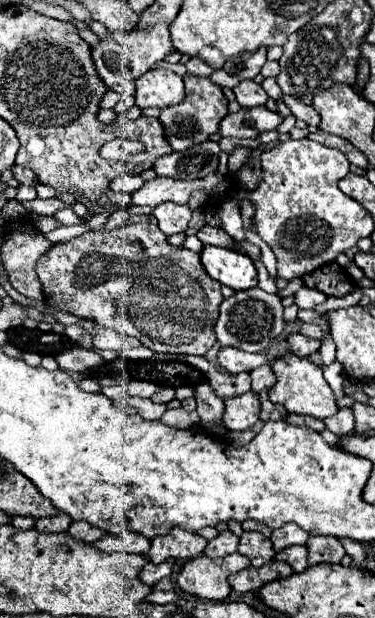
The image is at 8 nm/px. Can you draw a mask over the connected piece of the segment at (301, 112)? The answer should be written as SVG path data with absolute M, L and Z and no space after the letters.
M284 96L282 100L284 100L284 104L290 108L292 116L296 116L298 120L304 120L308 126L318 126L318 124L320 124L320 116L316 114L316 110L314 110L312 106L306 106L306 104L294 100L292 96Z

